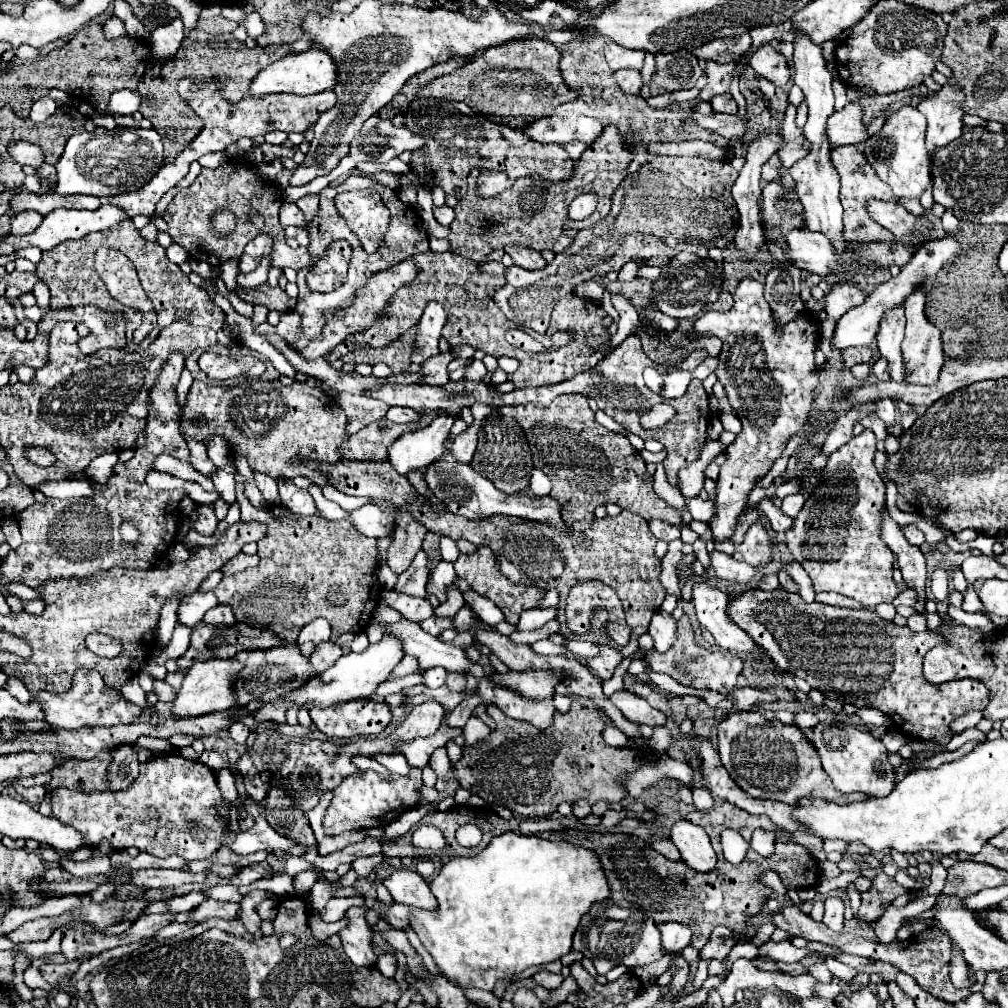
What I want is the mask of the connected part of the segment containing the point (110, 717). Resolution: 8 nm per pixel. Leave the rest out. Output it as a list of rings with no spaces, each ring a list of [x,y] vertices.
[[[86,669],[74,675],[74,685],[70,693],[62,693],[62,697],[54,697],[52,693],[38,693],[38,697],[34,699],[42,705],[46,713],[46,721],[52,727],[62,727],[62,729],[110,727],[110,725],[120,725],[120,723],[134,723],[144,713],[138,705],[128,703],[120,691],[108,689],[98,673],[86,671]]]

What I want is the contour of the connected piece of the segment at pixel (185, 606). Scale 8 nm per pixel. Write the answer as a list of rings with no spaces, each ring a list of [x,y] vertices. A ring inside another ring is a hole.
[[[192,593],[186,595],[184,601],[180,601],[180,607],[176,611],[178,623],[186,627],[194,627],[196,623],[202,621],[204,613],[212,607],[216,607],[218,601],[214,601],[214,593]]]

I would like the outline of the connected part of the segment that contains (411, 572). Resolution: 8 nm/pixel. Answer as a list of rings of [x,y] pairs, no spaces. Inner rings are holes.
[[[420,549],[420,553],[416,553],[412,565],[408,571],[404,571],[402,575],[398,575],[398,583],[394,587],[394,591],[404,593],[404,595],[414,595],[414,597],[429,598],[433,607],[440,605],[439,600],[428,594],[426,591],[426,583],[428,583],[430,571],[428,571],[428,553],[424,549]]]

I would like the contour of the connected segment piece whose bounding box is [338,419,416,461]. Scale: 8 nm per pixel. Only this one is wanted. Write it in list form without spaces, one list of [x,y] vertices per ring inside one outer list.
[[[380,419],[354,433],[350,441],[344,441],[338,447],[338,453],[344,459],[358,461],[386,459],[386,447],[390,445],[390,441],[398,439],[406,431],[416,431],[416,425],[398,425],[388,419]]]

